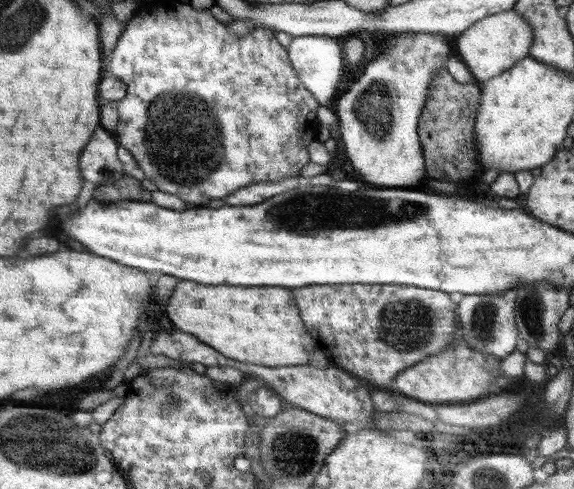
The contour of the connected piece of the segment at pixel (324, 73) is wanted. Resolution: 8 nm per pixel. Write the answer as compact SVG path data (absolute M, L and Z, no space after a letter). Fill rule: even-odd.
M297 36L293 37L289 44L290 60L302 80L303 86L319 100L323 106L326 106L337 92L337 86L341 82L341 76L347 71L342 51L342 41L338 37L328 36Z

